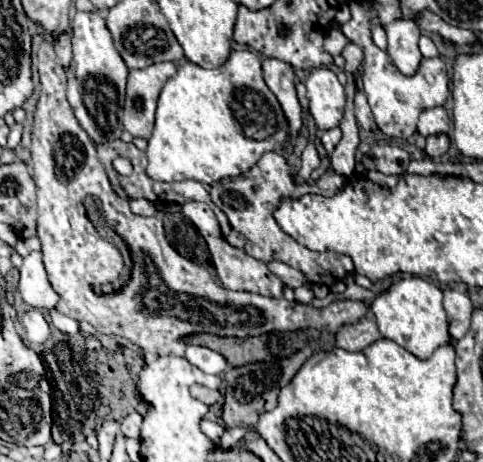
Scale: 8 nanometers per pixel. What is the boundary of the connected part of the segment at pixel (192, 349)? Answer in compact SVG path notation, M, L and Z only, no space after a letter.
M190 344L190 346L186 348L184 358L186 358L190 364L194 364L196 368L200 368L202 372L206 372L206 374L216 374L216 376L220 376L220 374L224 374L226 368L228 368L228 362L226 362L226 358L224 358L222 354L210 350L210 348L204 348L204 346L192 346L192 344Z

